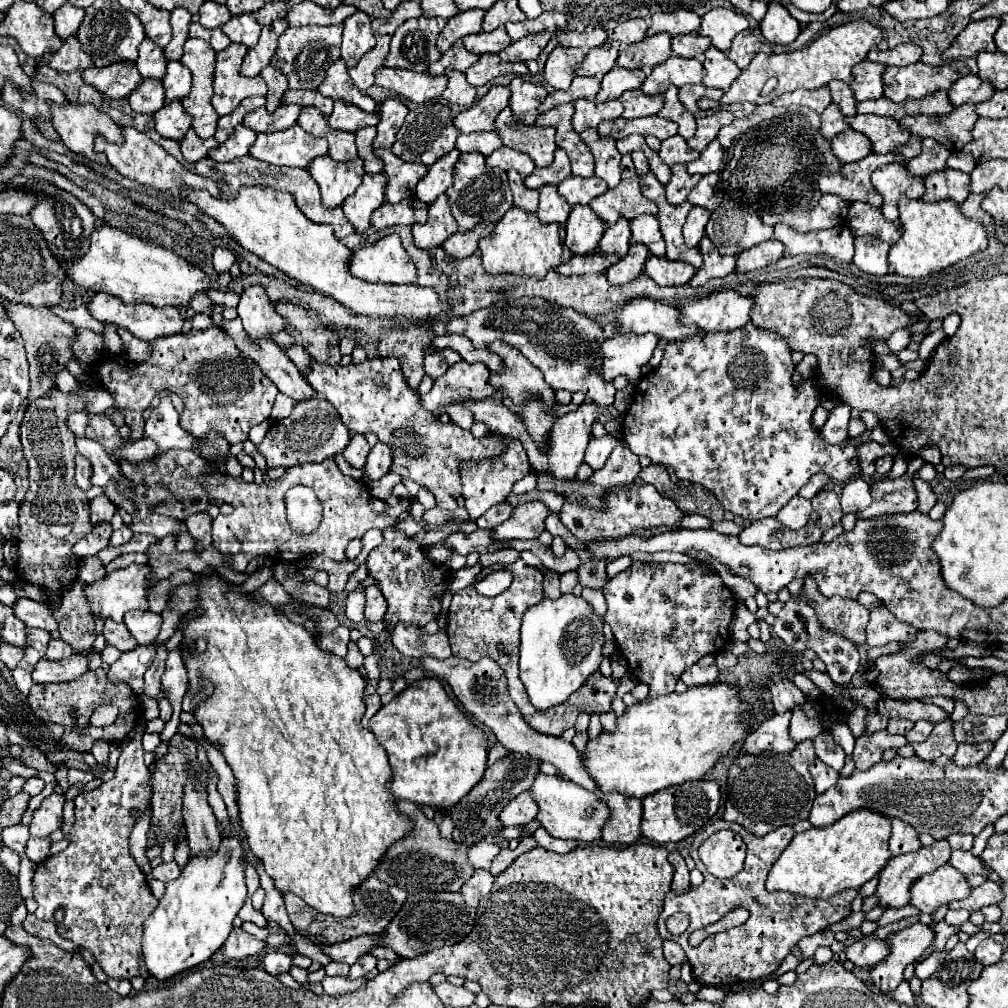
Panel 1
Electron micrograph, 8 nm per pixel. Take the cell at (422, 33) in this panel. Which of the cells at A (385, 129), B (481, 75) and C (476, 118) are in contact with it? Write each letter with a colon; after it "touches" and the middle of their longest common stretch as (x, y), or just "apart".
A: apart
B: apart
C: apart

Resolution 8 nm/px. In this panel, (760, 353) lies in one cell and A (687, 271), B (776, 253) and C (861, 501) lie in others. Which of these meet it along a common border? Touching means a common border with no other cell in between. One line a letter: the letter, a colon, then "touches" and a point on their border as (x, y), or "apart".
A: apart
B: apart
C: touches (849, 478)

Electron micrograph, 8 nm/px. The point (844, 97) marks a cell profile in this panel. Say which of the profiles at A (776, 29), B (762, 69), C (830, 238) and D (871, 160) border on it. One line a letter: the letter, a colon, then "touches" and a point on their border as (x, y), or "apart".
A: apart
B: touches (840, 80)
C: apart
D: apart

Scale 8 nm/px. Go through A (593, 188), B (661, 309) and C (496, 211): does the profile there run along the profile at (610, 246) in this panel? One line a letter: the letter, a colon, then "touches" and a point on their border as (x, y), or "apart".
A: apart
B: apart
C: apart

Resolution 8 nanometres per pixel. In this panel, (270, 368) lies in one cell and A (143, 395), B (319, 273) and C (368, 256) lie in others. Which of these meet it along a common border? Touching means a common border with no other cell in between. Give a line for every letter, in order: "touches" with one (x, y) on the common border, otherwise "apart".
A: touches (249, 358)
B: apart
C: apart

